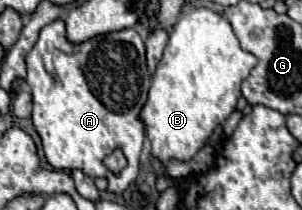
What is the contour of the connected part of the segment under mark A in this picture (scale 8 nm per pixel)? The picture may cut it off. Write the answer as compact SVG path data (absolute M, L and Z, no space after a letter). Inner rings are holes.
M53 21L49 23L47 27L43 27L43 31L39 33L39 39L35 43L35 47L29 51L27 55L27 85L31 87L31 95L33 95L33 127L35 131L39 133L41 137L41 143L43 143L43 151L45 151L45 159L47 163L57 169L57 171L73 171L73 169L81 169L83 173L87 173L89 177L107 177L109 181L109 189L107 191L113 191L113 193L123 193L127 189L127 183L133 183L135 177L137 177L137 171L139 171L139 155L141 155L141 147L143 147L143 141L145 141L145 123L141 121L141 109L145 107L147 103L147 97L149 97L149 87L151 87L151 75L149 75L149 69L145 65L145 45L143 45L143 39L141 35L135 31L135 29L123 29L123 31L117 31L117 33L111 33L111 37L93 37L91 41L85 41L81 45L73 45L67 41L65 37L65 23L63 21ZM115 149L121 149L123 155L127 157L127 167L115 175L109 171L109 167L103 163L107 155L111 155Z

